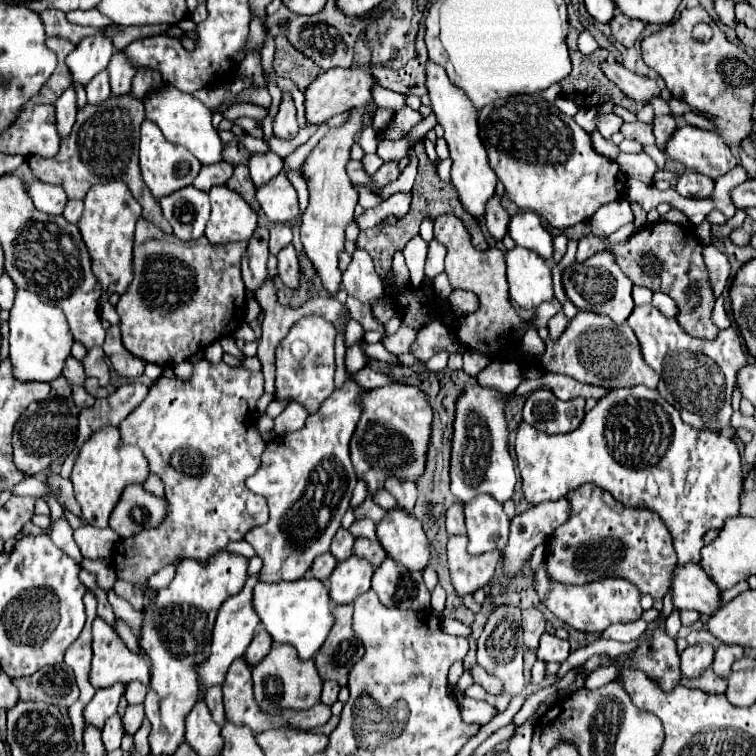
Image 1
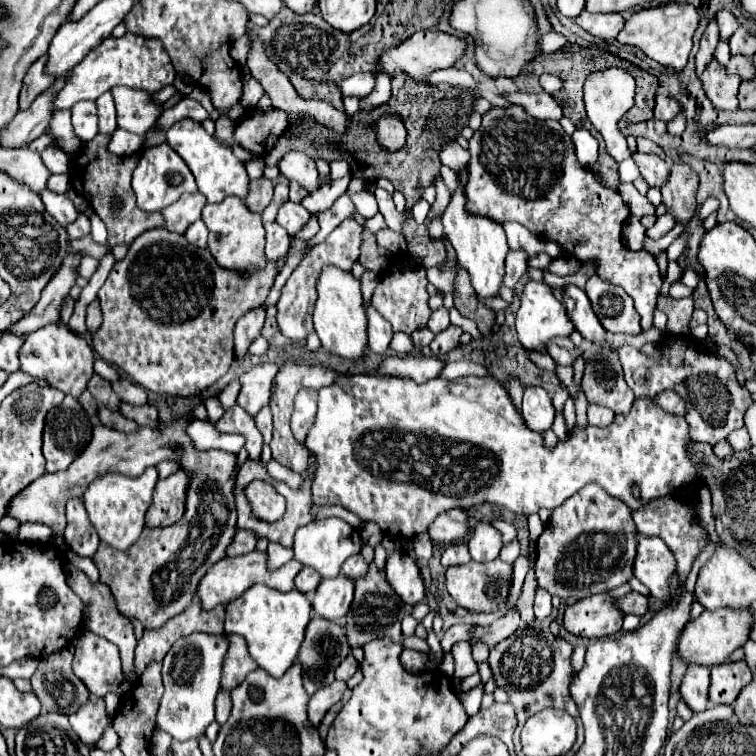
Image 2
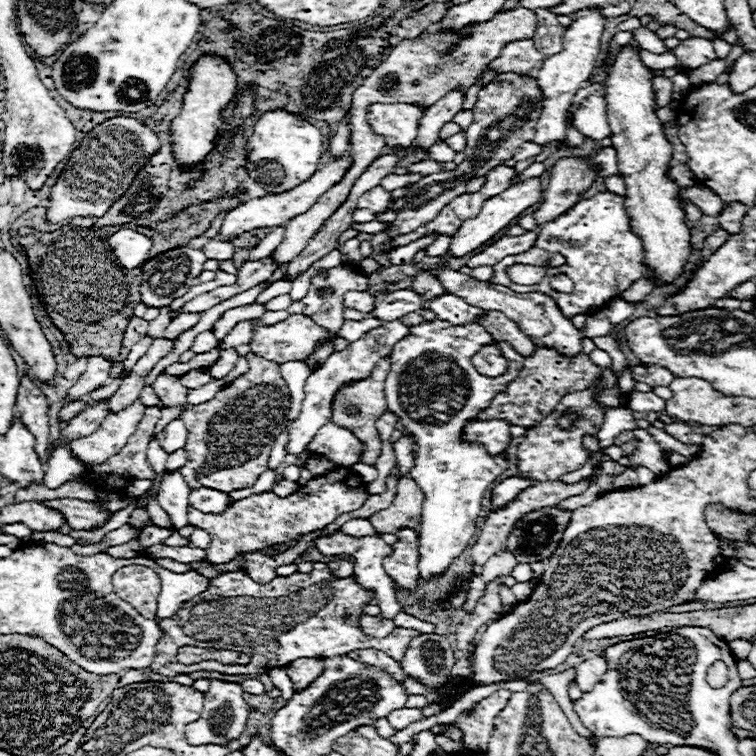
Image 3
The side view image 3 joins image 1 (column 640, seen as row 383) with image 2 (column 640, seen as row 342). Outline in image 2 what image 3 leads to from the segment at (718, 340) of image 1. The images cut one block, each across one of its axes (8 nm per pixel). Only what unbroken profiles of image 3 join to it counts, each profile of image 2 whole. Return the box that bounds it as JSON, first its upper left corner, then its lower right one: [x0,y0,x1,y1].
[618,336,752,446]

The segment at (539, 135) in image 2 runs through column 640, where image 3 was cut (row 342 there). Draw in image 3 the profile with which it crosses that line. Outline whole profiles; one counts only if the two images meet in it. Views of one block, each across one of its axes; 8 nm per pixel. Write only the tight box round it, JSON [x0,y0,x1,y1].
[252,314,324,362]

